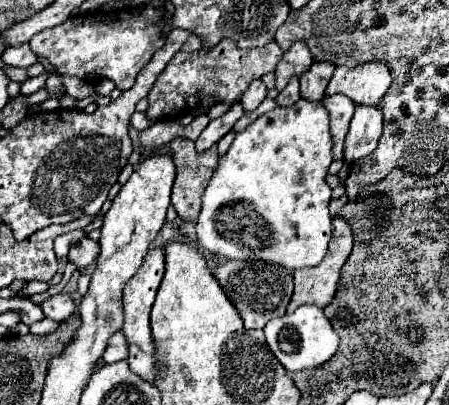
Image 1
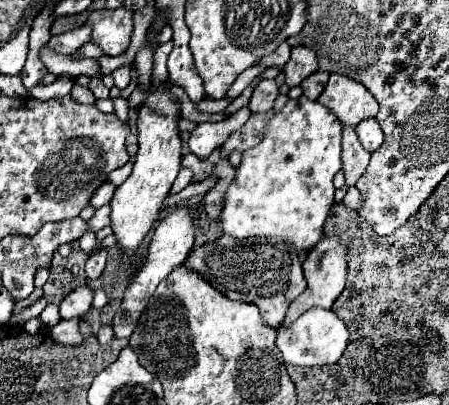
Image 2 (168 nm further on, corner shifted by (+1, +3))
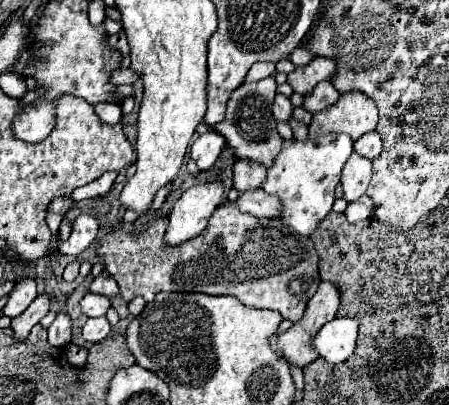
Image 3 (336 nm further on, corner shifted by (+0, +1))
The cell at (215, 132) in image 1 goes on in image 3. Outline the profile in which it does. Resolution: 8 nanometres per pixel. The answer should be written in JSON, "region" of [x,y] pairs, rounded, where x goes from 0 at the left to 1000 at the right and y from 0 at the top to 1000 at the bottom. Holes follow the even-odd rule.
{"region":[[[463,323],[432,348],[423,368],[423,388],[432,393],[445,422],[459,422],[481,402],[499,358],[503,358],[503,343],[494,343],[494,333],[486,333],[481,323]]]}

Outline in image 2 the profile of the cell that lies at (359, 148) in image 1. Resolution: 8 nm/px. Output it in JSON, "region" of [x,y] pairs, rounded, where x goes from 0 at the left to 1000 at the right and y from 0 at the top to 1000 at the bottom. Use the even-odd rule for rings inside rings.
{"region":[[[835,289],[804,299],[804,309],[795,309],[795,333],[800,333],[800,348],[813,373],[835,373],[853,353],[853,323],[840,309]]]}

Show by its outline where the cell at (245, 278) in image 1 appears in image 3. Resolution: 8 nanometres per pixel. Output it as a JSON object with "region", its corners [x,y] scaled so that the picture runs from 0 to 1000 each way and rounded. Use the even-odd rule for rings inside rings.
{"region":[[[503,496],[490,506],[486,526],[468,536],[450,580],[396,610],[370,610],[370,560],[374,536],[361,531],[321,570],[254,565],[227,580],[214,625],[227,635],[232,664],[263,694],[276,743],[294,743],[307,728],[339,743],[361,719],[521,728],[543,753],[606,763],[633,788],[664,793],[677,778],[682,748],[708,714],[708,625],[695,590],[677,580],[664,585],[628,560],[619,541],[548,531],[530,521],[521,501]]]}

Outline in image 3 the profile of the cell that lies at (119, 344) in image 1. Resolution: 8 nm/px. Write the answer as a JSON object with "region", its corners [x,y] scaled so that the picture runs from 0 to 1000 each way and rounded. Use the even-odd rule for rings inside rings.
{"region":[[[214,783],[214,788],[196,788],[192,802],[183,807],[183,832],[196,847],[223,847],[241,832],[245,822],[245,798],[236,783]]]}

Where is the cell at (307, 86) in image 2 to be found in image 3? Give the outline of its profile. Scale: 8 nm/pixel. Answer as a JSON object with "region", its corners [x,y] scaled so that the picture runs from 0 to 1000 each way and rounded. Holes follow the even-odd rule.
{"region":[[[735,200],[713,205],[695,235],[677,240],[677,269],[690,279],[708,279],[722,274],[726,264],[739,264],[753,249],[753,225],[744,220],[744,210]]]}

